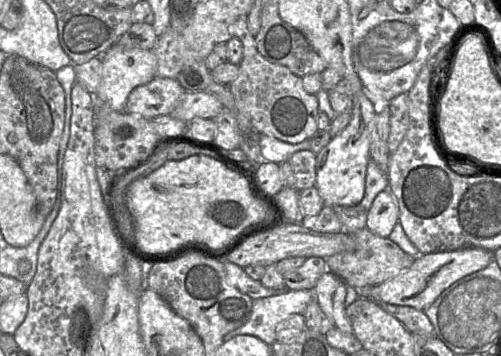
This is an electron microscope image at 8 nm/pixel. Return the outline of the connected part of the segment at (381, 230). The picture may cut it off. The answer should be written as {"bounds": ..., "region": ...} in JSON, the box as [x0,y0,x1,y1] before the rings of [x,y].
{"bounds":[366,188,398,238],"region":[[[387,188],[375,197],[368,213],[366,228],[377,236],[388,238],[397,223],[398,204]]]}

